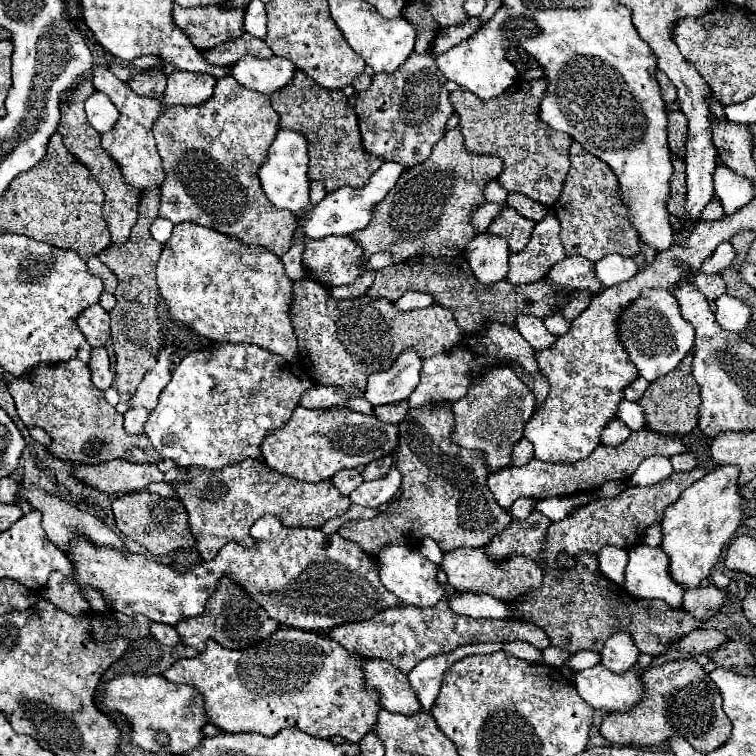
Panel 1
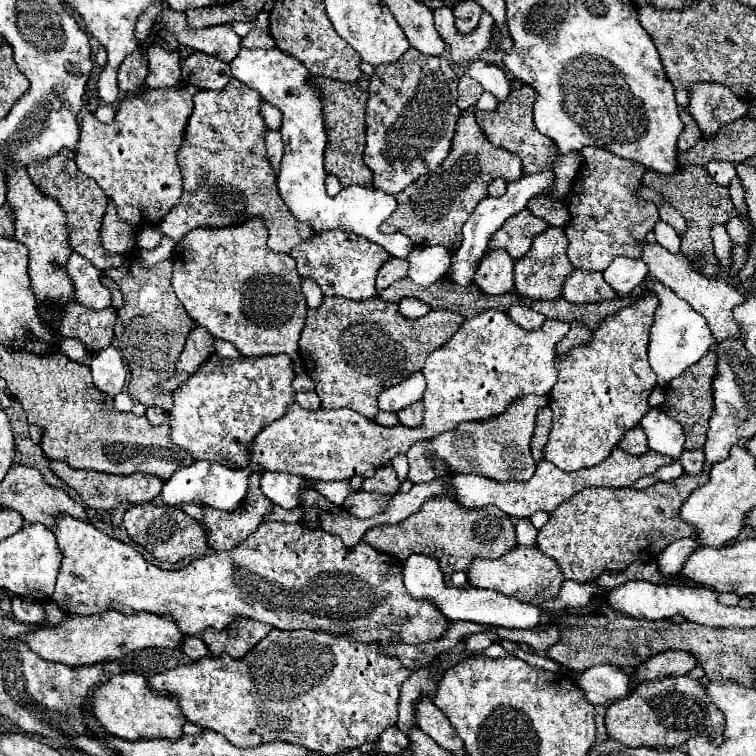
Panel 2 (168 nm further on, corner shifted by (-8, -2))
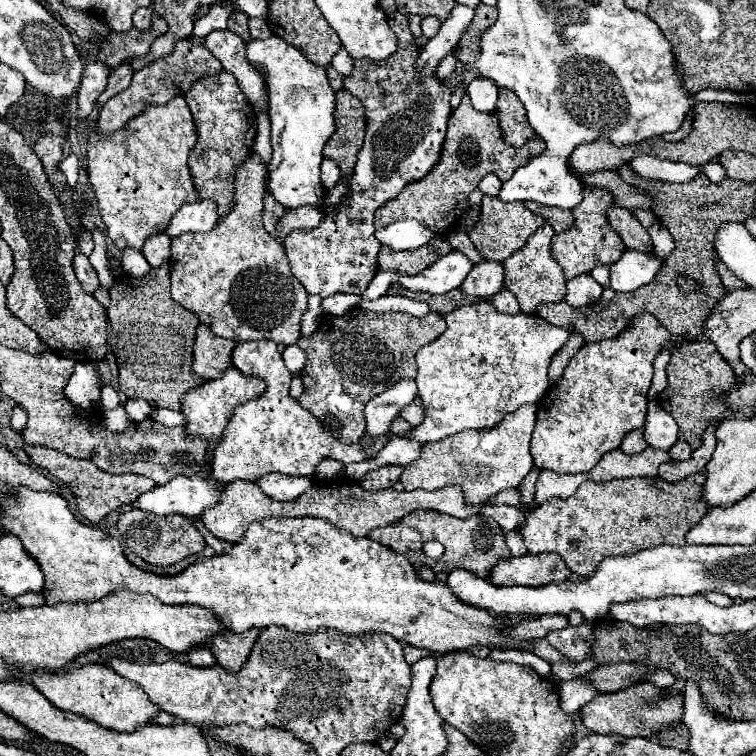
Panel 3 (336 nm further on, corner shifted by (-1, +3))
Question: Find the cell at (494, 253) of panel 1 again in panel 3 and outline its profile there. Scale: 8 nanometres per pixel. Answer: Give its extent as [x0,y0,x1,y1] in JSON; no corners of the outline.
[461,259,505,299]

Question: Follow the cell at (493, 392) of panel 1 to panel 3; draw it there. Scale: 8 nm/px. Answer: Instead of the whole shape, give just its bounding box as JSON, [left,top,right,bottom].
[401,405,537,505]

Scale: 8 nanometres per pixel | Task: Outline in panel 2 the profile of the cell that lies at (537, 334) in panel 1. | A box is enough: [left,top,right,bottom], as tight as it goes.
[508,304,544,330]

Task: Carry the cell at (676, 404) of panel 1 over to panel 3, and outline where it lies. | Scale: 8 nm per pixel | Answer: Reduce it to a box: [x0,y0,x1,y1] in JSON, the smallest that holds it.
[657,339,737,449]

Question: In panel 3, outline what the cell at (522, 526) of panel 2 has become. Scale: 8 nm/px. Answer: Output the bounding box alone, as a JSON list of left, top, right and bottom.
[505,531,527,557]

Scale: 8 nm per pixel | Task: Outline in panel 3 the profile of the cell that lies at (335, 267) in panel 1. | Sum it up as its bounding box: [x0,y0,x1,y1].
[283,13,451,297]

